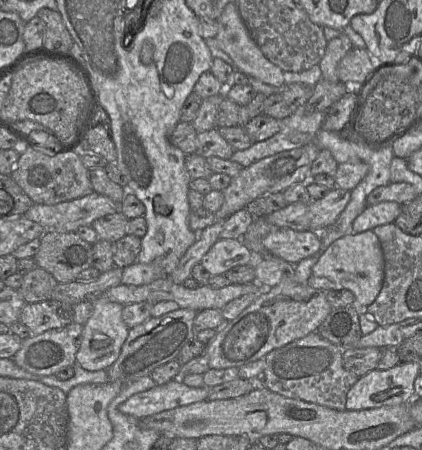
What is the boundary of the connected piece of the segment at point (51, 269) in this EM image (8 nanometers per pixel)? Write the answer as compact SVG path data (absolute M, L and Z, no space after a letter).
M45 231L34 261L58 283L68 283L77 280L82 271L92 267L92 246L76 232Z

